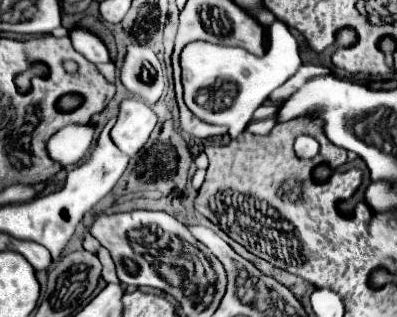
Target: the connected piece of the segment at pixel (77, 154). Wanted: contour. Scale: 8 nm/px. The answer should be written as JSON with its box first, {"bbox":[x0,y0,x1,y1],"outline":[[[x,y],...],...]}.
{"bbox":[47,124,95,168],"outline":[[[75,124],[59,130],[47,142],[49,156],[65,168],[71,164],[77,164],[91,146],[93,130],[95,126],[75,126]]]}

